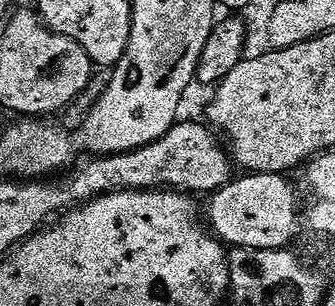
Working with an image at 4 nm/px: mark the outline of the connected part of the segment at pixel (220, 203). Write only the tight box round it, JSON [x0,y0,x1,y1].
[206,173,302,250]

